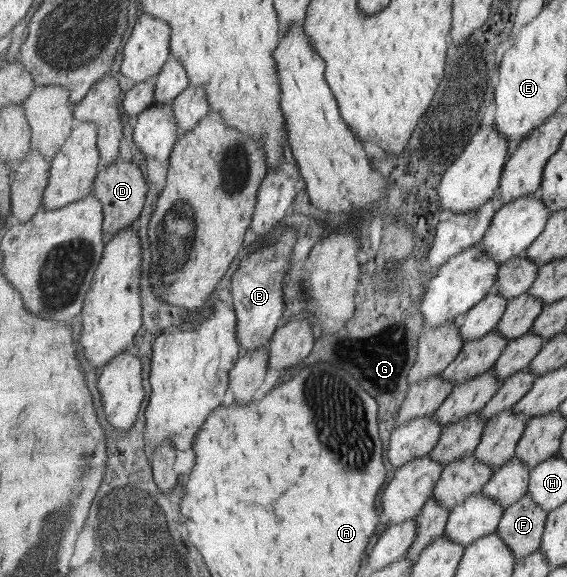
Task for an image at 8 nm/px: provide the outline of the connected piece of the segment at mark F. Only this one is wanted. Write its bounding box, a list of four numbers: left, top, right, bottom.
[496,494,550,559]

